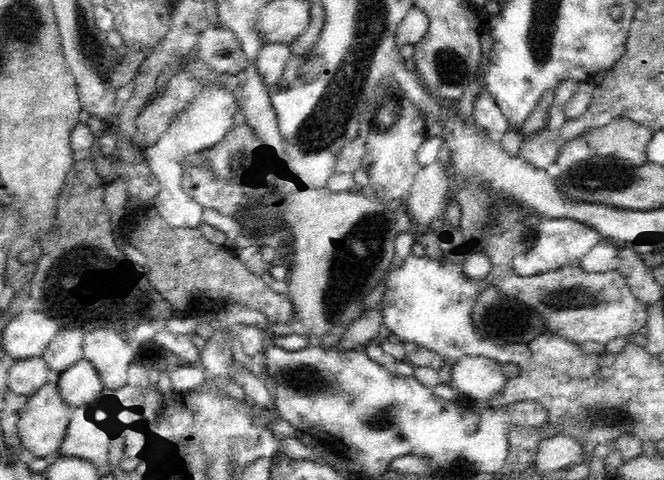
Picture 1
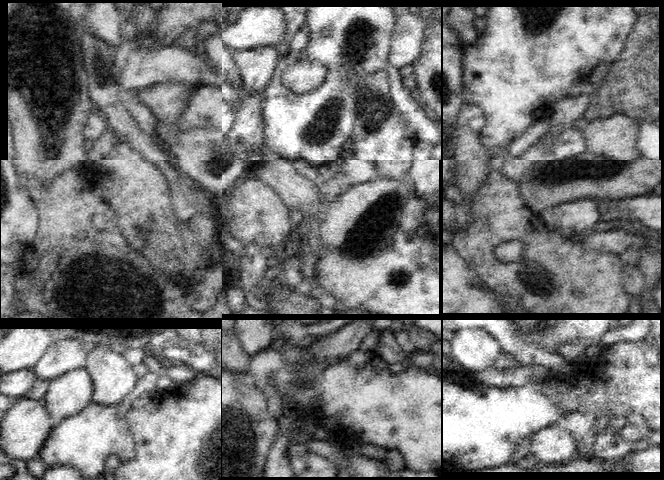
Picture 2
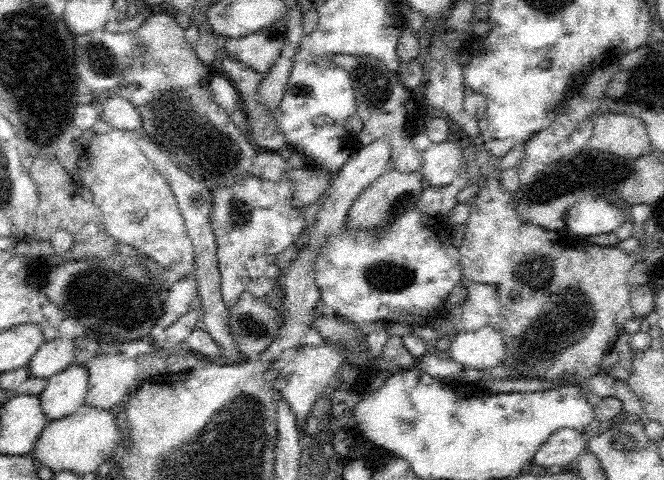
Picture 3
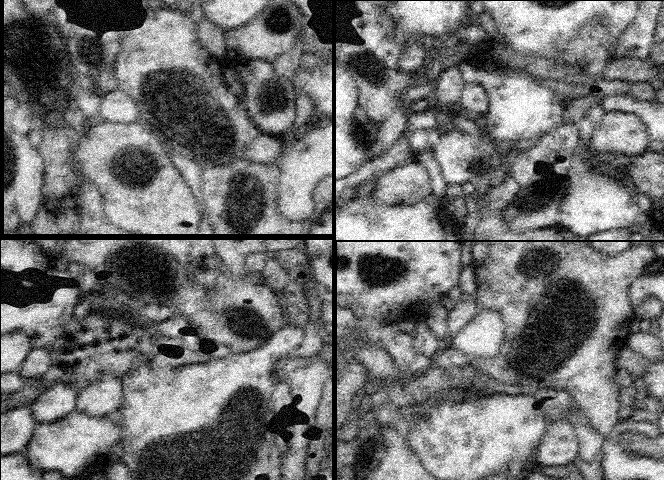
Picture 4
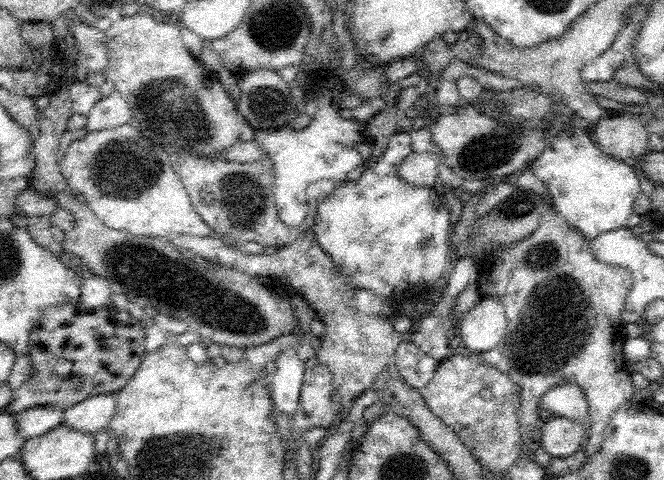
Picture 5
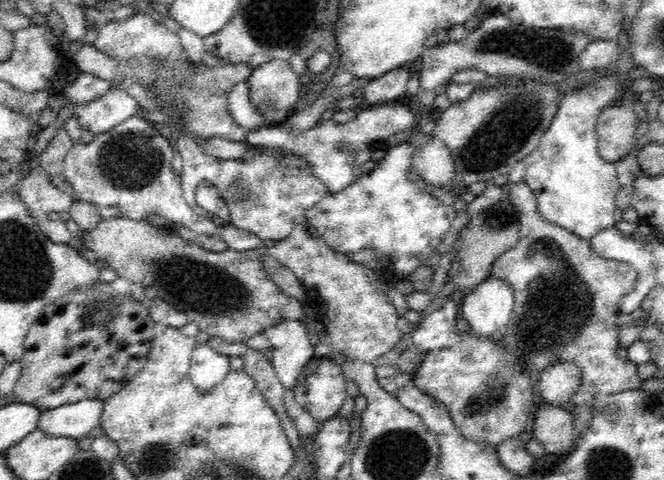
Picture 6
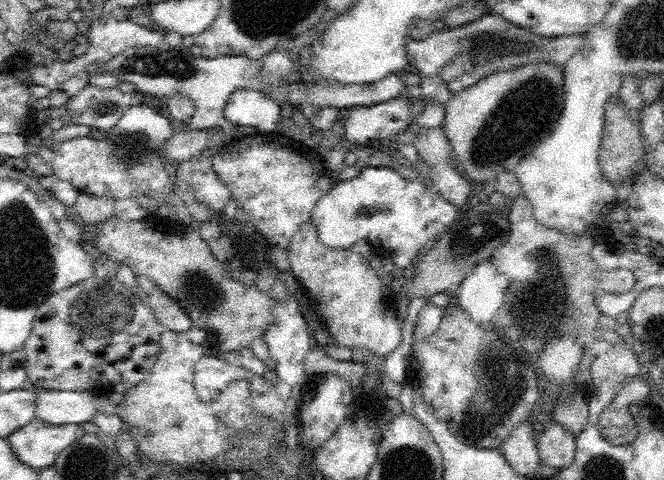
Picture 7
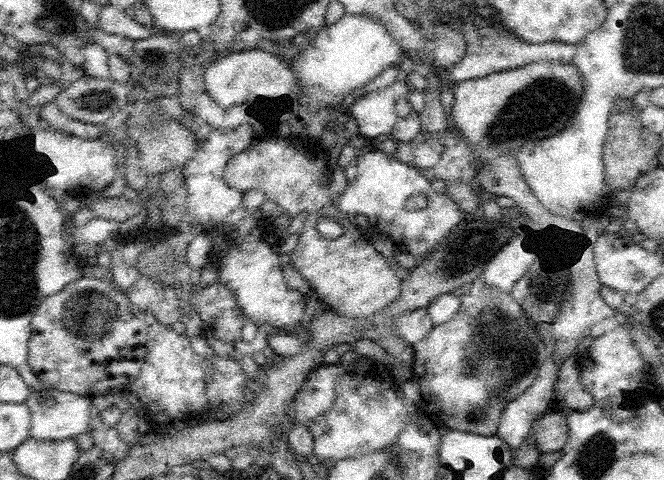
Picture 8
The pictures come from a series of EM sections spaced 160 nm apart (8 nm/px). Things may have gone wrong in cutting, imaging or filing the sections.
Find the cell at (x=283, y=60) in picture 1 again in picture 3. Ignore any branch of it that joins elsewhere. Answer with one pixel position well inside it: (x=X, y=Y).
(x=259, y=51)

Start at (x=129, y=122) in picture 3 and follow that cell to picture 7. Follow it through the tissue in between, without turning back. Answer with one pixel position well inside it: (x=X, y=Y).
(x=98, y=106)

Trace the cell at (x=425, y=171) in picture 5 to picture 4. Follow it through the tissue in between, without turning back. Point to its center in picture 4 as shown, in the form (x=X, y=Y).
(x=409, y=184)

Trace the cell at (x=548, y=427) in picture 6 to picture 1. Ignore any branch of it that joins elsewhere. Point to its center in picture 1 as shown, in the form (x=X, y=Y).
(x=559, y=452)

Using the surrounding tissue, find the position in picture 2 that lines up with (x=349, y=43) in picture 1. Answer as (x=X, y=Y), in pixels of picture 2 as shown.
(x=338, y=61)

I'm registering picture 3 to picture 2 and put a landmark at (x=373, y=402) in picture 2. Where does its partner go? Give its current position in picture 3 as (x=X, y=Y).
(x=373, y=408)

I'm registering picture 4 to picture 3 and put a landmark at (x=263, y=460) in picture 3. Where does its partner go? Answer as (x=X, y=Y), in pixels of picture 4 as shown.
(x=264, y=459)

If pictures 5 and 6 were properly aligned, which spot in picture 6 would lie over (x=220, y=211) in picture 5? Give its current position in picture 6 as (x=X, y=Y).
(x=218, y=211)

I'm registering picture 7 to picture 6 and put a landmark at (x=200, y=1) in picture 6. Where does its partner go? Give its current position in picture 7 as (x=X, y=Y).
(x=195, y=0)

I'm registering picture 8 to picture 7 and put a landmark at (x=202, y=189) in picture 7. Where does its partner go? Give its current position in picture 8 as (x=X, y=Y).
(x=207, y=193)

